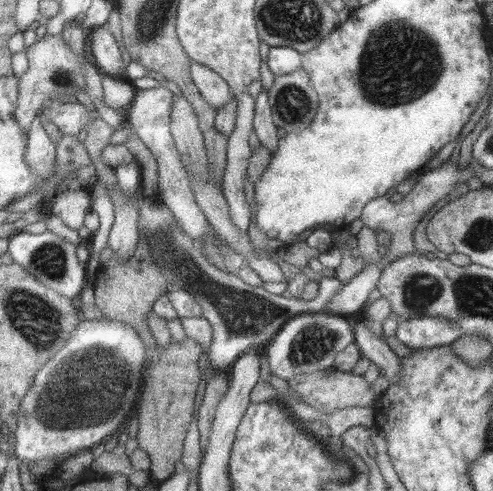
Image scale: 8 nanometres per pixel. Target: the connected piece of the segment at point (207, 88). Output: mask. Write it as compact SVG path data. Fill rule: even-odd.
M190 62L190 71L199 93L217 112L233 98L233 92L229 89L228 83L210 68Z

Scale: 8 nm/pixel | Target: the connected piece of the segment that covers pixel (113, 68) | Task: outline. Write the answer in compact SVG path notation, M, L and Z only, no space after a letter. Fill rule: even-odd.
M108 24L96 27L91 32L92 61L95 62L99 75L116 80L127 80L123 73L124 58L116 38L109 31Z

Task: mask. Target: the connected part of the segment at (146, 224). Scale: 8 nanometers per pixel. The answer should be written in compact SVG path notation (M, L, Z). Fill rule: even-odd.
M159 195L145 197L140 207L139 230L147 234L152 260L166 275L172 290L184 289L195 296L202 306L203 317L211 324L212 342L207 350L207 358L213 370L224 370L252 344L267 343L290 318L305 312L322 312L331 298L341 291L343 282L338 278L322 276L317 295L313 299L286 298L268 292L263 286L246 284L237 274L222 271L210 264L203 255L200 245L190 238L165 205Z

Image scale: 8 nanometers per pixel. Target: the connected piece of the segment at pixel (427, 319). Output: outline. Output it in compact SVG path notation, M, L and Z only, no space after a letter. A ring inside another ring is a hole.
M421 316L399 320L395 338L413 348L451 345L463 335L459 324L446 317Z

